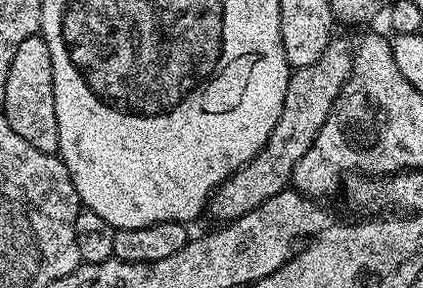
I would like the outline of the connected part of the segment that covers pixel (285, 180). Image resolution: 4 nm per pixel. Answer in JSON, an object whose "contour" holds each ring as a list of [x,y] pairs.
{"contour":[[[335,36],[316,64],[297,67],[291,73],[288,92],[284,92],[284,108],[280,112],[280,120],[276,120],[272,136],[268,136],[264,148],[251,162],[241,166],[231,178],[215,188],[208,203],[208,214],[215,218],[215,223],[234,222],[252,212],[252,208],[260,208],[264,200],[272,200],[272,196],[291,185],[296,164],[300,164],[304,152],[312,148],[316,132],[320,132],[324,120],[328,120],[328,112],[332,112],[332,104],[336,104],[336,96],[340,96],[352,72],[354,47],[353,41]]]}

